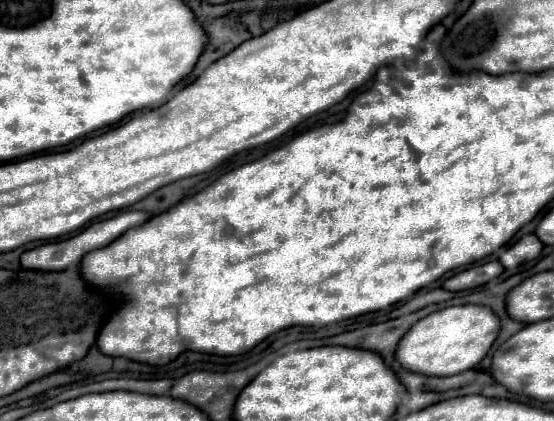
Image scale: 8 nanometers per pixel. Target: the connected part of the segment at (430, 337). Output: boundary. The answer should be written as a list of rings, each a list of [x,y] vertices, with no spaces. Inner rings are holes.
[[[449,306],[421,318],[401,338],[395,358],[411,372],[425,376],[453,376],[473,368],[485,358],[499,334],[499,318],[485,306]]]

